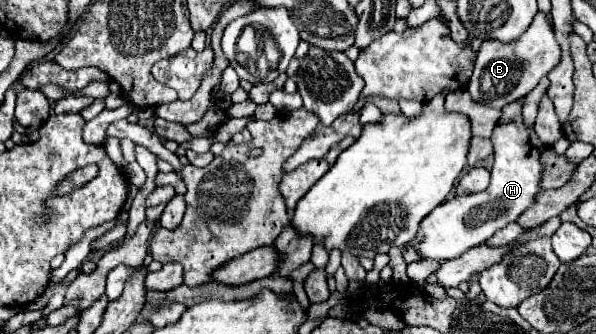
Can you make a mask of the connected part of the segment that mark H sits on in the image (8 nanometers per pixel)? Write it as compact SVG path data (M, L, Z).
M517 118L509 124L495 126L491 142L495 146L495 162L491 170L491 184L485 192L455 196L439 204L429 216L423 218L421 230L425 236L415 246L423 260L451 260L465 254L469 248L483 244L509 222L515 222L517 216L533 204L535 194L539 192L541 164L539 154L545 150L533 128L523 124L523 118Z

